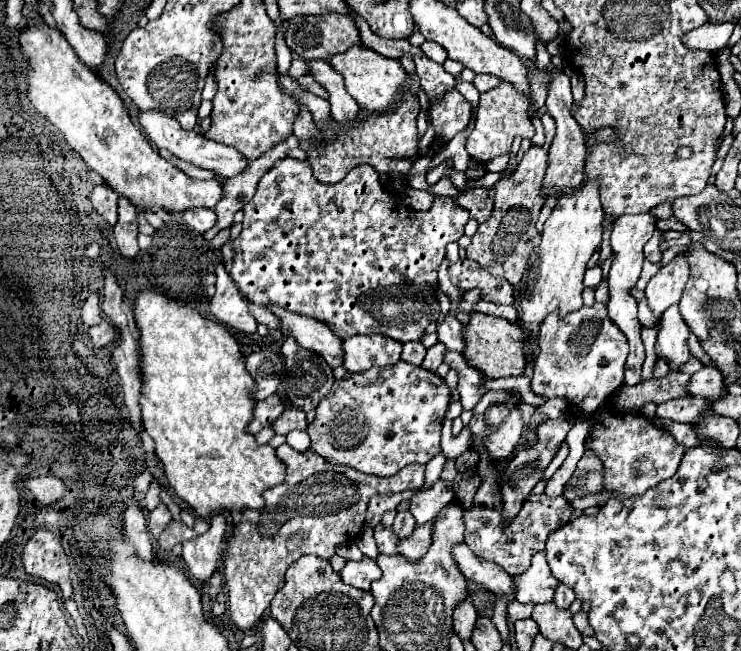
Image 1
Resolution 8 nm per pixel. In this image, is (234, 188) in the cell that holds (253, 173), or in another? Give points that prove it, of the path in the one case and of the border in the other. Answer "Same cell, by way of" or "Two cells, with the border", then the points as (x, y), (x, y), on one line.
Same cell, by way of (243, 181)

